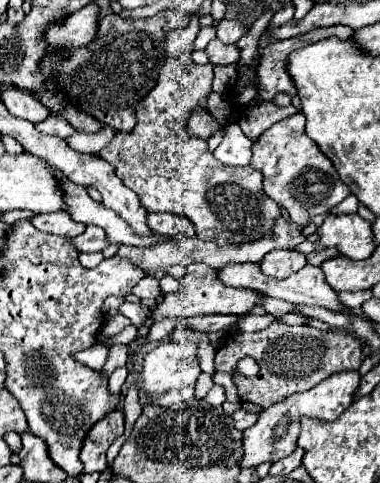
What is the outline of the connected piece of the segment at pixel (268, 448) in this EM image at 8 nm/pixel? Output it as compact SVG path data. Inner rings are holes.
M347 371L347 373L337 373L325 379L323 383L315 385L313 389L305 393L295 393L289 395L287 399L271 405L269 409L263 409L259 413L259 419L253 427L243 431L243 457L241 457L241 467L259 467L261 463L275 463L287 455L291 455L297 447L297 437L299 437L299 419L301 415L315 417L319 421L333 421L337 419L349 405L351 397L359 385L361 375L357 371Z

